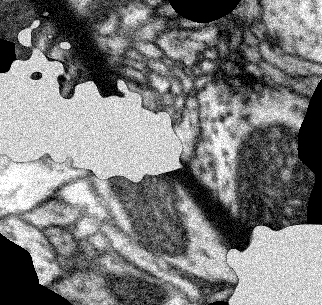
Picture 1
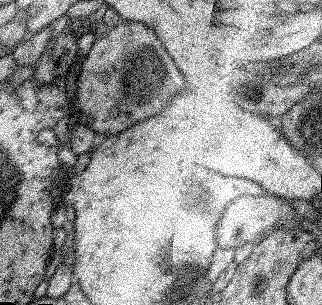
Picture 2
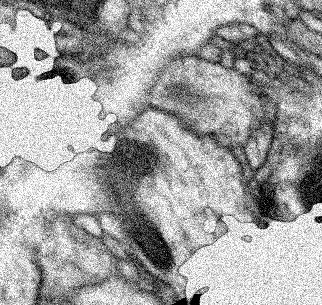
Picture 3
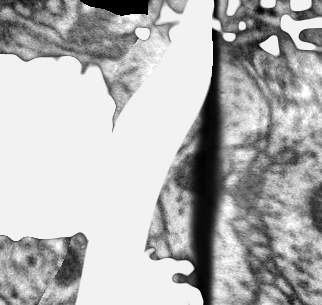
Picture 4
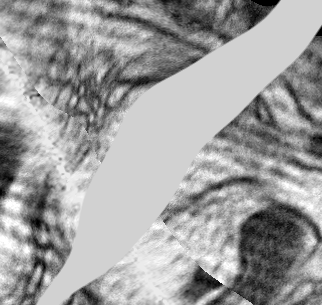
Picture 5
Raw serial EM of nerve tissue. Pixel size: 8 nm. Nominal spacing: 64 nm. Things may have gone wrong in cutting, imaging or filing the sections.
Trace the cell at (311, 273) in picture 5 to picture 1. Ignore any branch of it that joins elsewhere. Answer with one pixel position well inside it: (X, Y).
(49, 215)

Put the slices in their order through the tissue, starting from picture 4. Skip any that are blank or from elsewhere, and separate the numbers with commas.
4, 2, 3, 5, 1

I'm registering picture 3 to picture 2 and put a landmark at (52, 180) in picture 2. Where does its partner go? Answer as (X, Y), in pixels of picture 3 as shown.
(276, 193)

